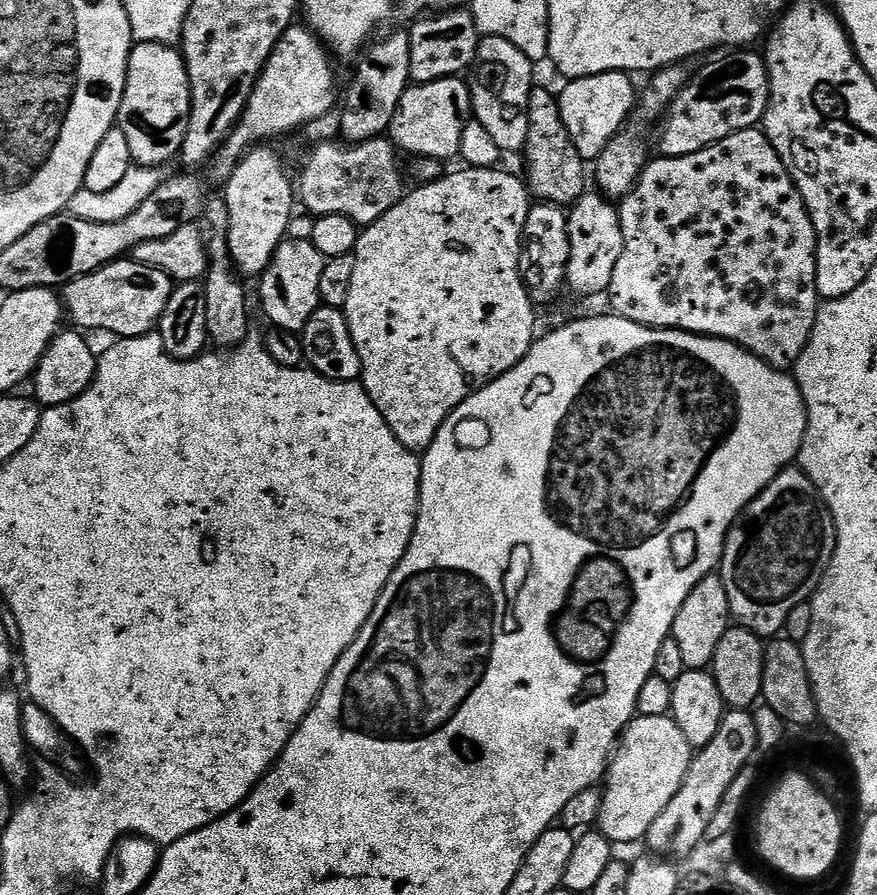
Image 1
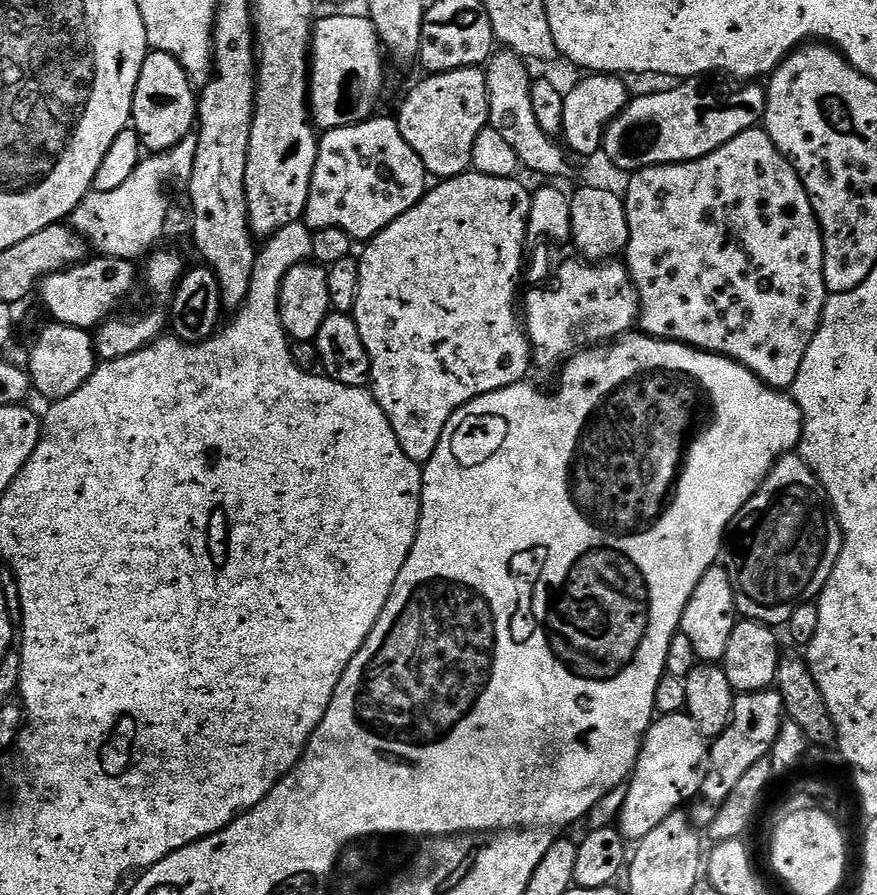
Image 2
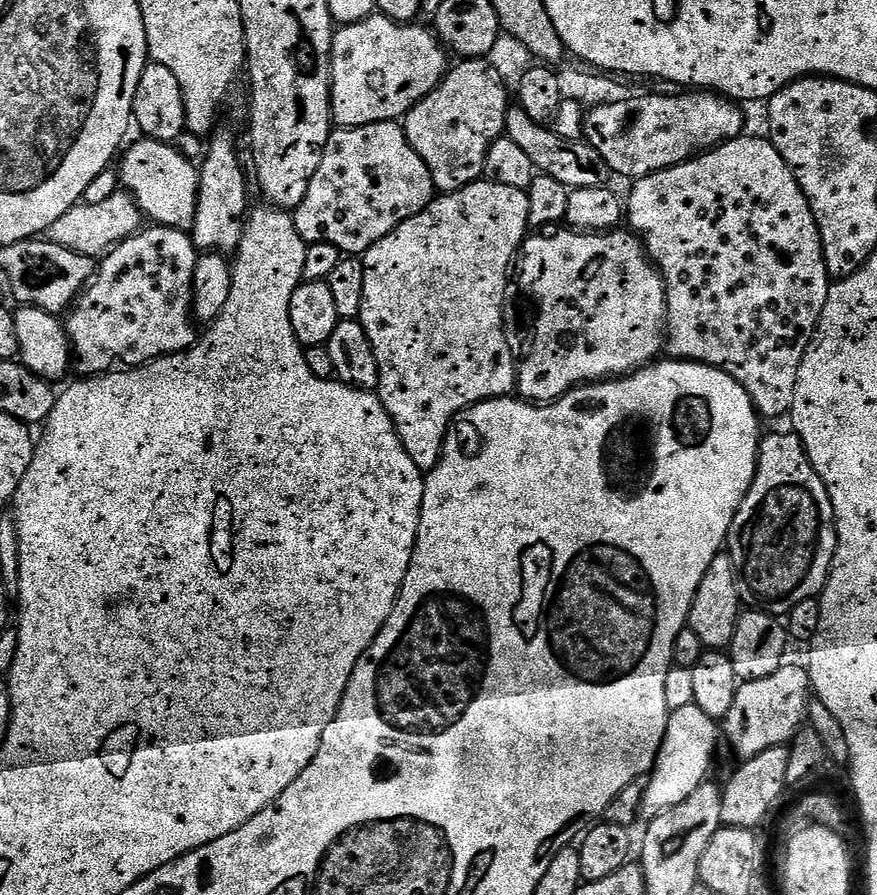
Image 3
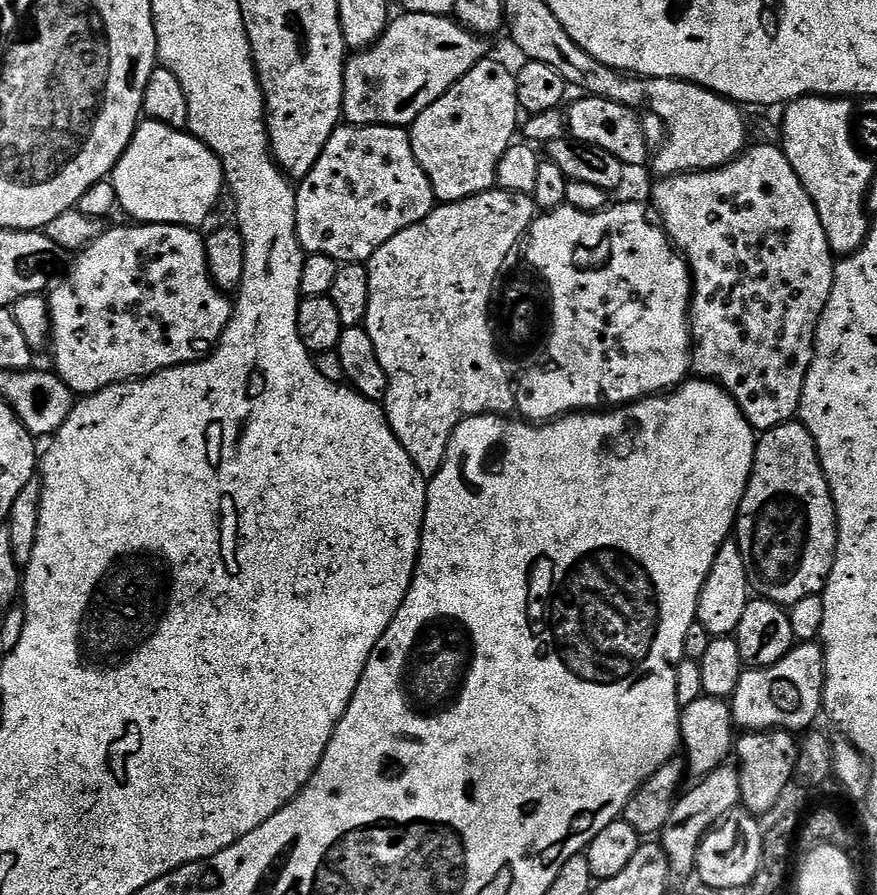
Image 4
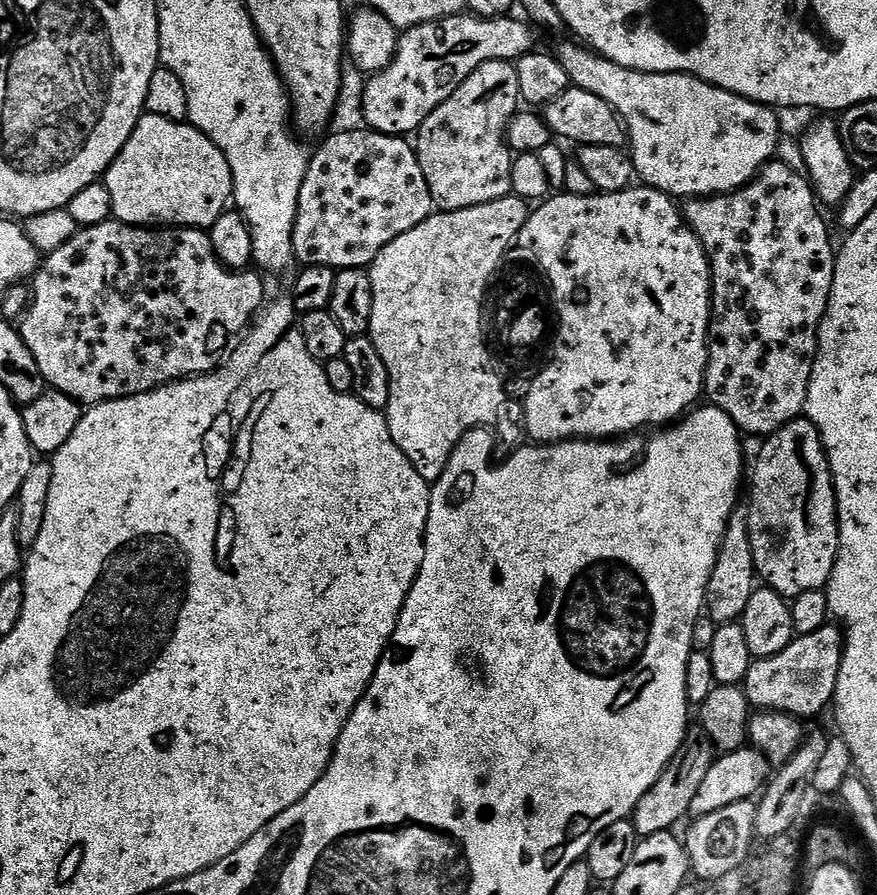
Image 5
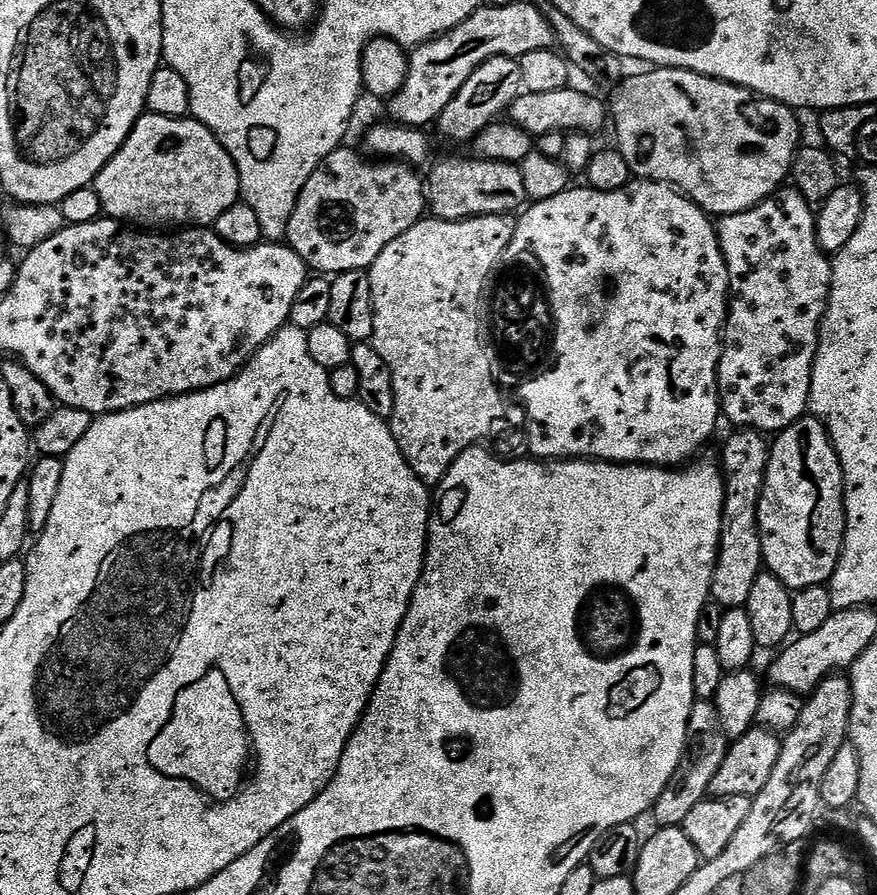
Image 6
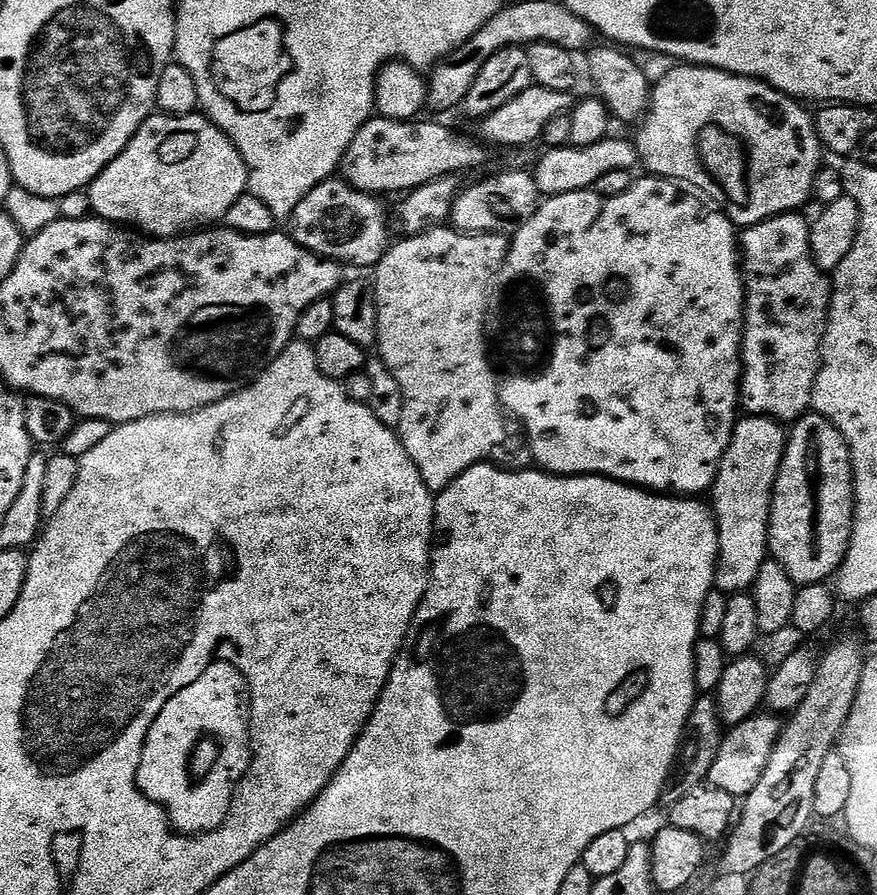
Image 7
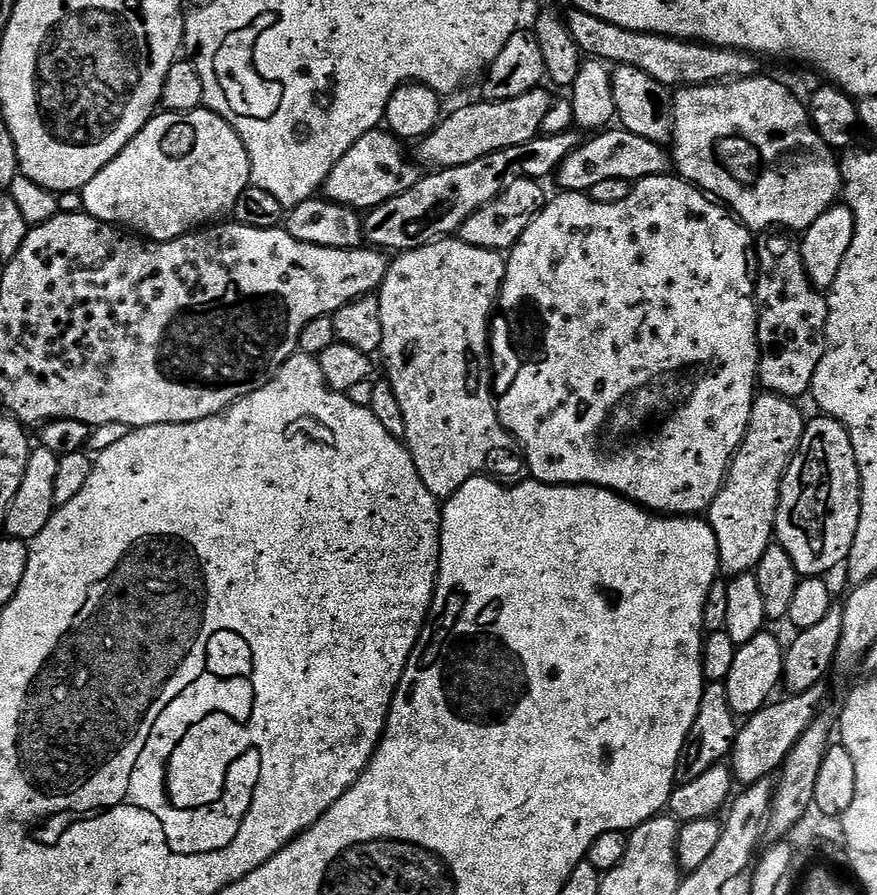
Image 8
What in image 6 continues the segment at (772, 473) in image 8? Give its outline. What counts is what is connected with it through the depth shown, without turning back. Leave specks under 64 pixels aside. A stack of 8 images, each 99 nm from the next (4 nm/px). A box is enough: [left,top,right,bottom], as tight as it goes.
[711,430,770,608]

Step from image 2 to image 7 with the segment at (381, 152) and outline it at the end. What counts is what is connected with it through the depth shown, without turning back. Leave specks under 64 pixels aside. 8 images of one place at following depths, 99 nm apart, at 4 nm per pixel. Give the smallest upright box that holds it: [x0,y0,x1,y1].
[290,178,390,269]

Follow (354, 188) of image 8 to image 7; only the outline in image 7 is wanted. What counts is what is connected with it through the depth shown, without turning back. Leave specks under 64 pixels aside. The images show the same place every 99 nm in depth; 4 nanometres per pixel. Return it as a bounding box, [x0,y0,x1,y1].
[340,115,490,194]

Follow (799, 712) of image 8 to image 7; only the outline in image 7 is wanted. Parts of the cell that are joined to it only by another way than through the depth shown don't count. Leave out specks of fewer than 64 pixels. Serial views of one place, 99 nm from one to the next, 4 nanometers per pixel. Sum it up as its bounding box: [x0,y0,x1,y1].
[706,714,782,798]

